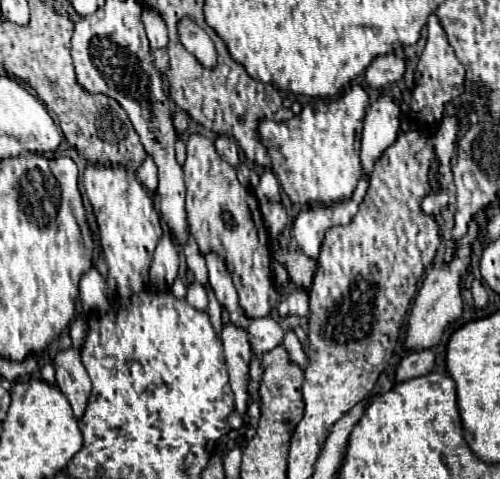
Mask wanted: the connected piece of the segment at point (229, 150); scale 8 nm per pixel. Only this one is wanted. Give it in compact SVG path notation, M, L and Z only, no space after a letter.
M217 137L215 141L215 147L217 147L217 153L221 155L223 161L231 163L231 165L239 165L239 155L237 155L237 141L231 139L231 137Z

